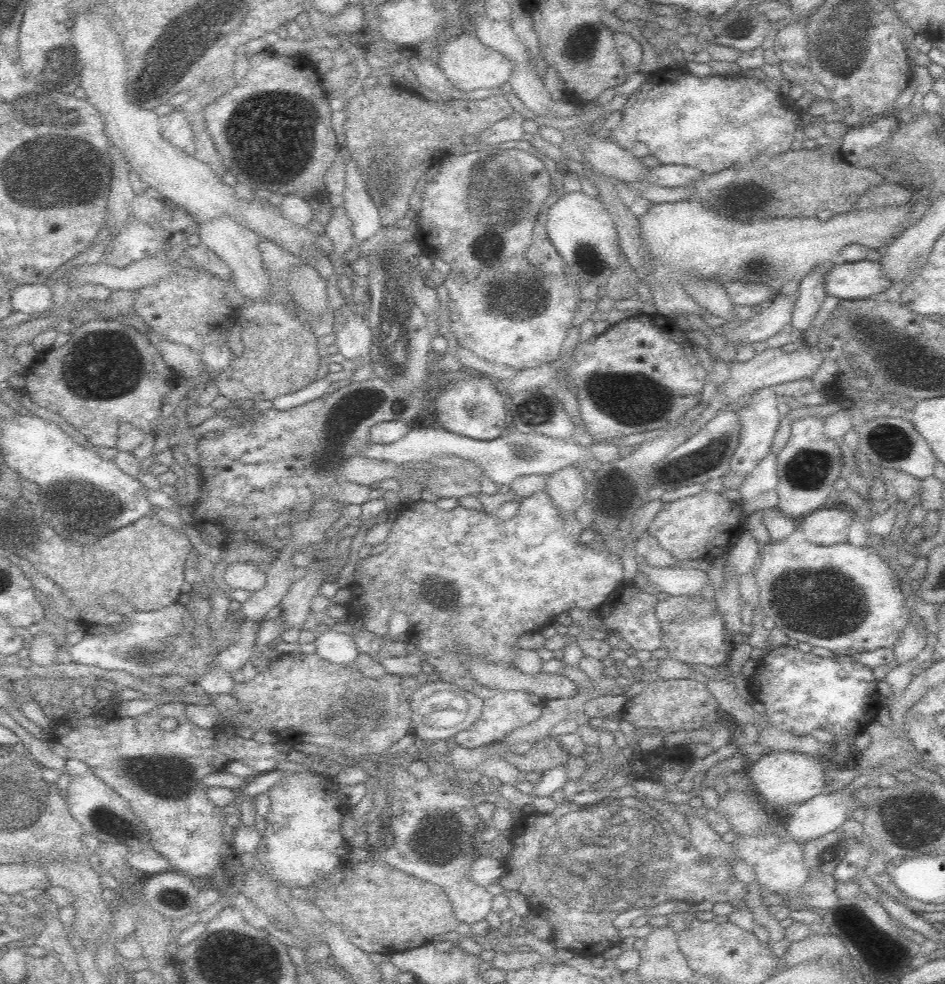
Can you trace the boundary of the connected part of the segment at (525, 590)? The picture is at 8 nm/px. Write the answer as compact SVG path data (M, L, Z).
M540 490L536 494L527 496L520 502L518 514L510 520L500 520L496 518L496 514L484 514L484 510L468 510L462 505L458 504L452 510L438 509L435 503L424 501L423 499L416 500L414 502L406 502L405 505L400 509L400 518L396 518L392 522L387 538L384 541L386 543L386 548L379 554L369 555L367 558L357 559L356 567L360 569L372 580L372 585L370 588L360 588L354 582L349 585L349 590L351 591L351 599L346 605L348 606L348 611L350 612L351 618L353 620L362 620L362 623L366 625L366 631L374 632L376 636L384 636L388 629L388 621L390 615L395 612L404 612L407 614L409 622L411 625L415 625L419 628L420 636L418 641L418 648L423 654L423 658L435 668L435 672L440 674L440 678L444 682L454 684L466 691L472 691L482 699L482 714L480 718L466 730L458 732L453 736L453 740L458 746L464 748L478 748L478 746L490 745L496 742L496 740L502 740L510 730L514 728L520 728L520 726L526 726L534 720L540 718L540 710L542 710L545 704L536 694L530 694L524 691L504 691L498 689L492 689L490 687L482 686L476 681L472 680L472 675L470 671L466 669L464 662L470 660L470 658L485 658L486 660L491 660L492 662L501 662L502 664L507 664L508 666L513 666L514 656L516 652L521 650L518 647L518 638L528 634L530 632L541 632L549 624L554 623L554 619L563 612L568 612L574 607L584 608L590 612L595 612L595 610L612 594L612 591L623 582L622 580L622 560L620 556L616 553L600 553L592 549L591 546L586 546L578 541L578 536L582 534L585 530L582 522L578 521L574 513L566 513L562 509L558 509L558 506L554 504L550 495L546 493L545 490Z

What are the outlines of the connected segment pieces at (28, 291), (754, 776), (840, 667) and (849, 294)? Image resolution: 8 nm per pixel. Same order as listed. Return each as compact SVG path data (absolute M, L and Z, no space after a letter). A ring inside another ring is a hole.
M50 281L42 284L18 285L13 290L10 300L13 311L33 317L50 313L52 287Z
M771 750L769 754L762 756L752 755L747 770L758 796L764 799L767 809L775 813L780 808L798 806L818 794L825 793L827 787L824 764L828 762L826 758L812 757L804 753Z
M781 645L757 663L754 675L748 680L746 696L752 703L762 702L762 715L768 725L798 736L810 735L816 728L825 728L832 732L833 741L845 740L853 744L856 735L865 730L866 726L876 719L882 707L882 695L878 685L880 681L874 677L871 668L855 660L838 660L824 658L813 653L802 652L796 645Z
M859 260L858 262L843 262L835 264L826 274L826 294L838 297L840 300L858 301L868 297L882 297L884 291L890 288L895 282L886 277L882 271L880 260L872 262L870 260Z

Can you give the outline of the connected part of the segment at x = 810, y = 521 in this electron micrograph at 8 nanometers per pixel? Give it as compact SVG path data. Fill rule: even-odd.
M854 507L839 510L820 508L812 511L806 518L800 519L798 529L808 538L808 542L820 546L832 546L838 542L847 542L847 534L854 515Z

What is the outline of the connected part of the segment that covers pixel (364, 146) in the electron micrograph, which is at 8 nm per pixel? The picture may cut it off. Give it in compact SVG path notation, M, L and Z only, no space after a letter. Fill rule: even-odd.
M400 76L400 82L390 85L378 84L368 90L356 88L348 96L352 100L348 108L342 110L346 112L346 119L342 123L346 132L346 144L350 148L352 160L356 161L358 169L362 170L368 179L367 192L380 213L381 224L384 227L395 225L397 220L406 216L406 212L411 208L410 196L416 194L416 184L432 167L432 164L439 163L450 154L448 150L456 148L456 144L466 134L472 134L473 137L478 138L491 124L506 118L512 112L512 106L503 96L488 96L484 100L452 100L450 102L441 98L438 101L430 101L418 93L415 86L408 88L403 83L403 76Z

